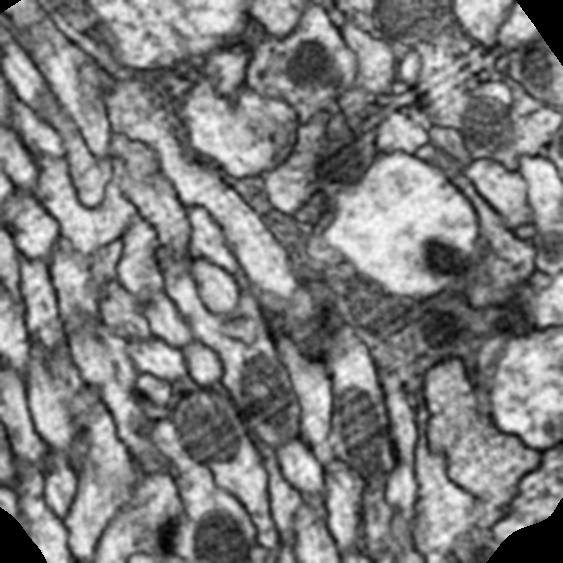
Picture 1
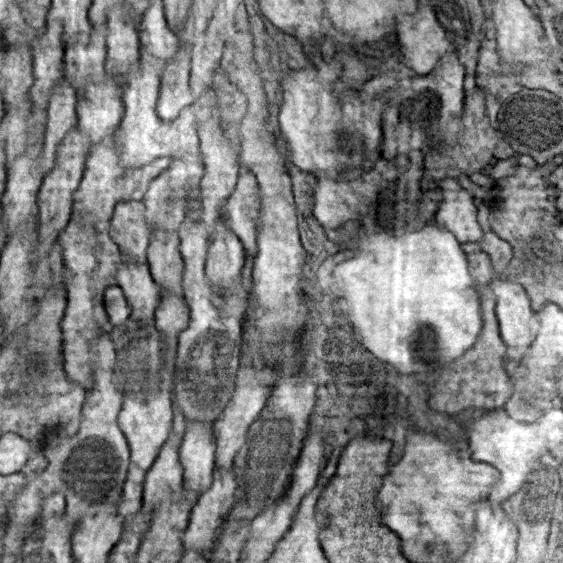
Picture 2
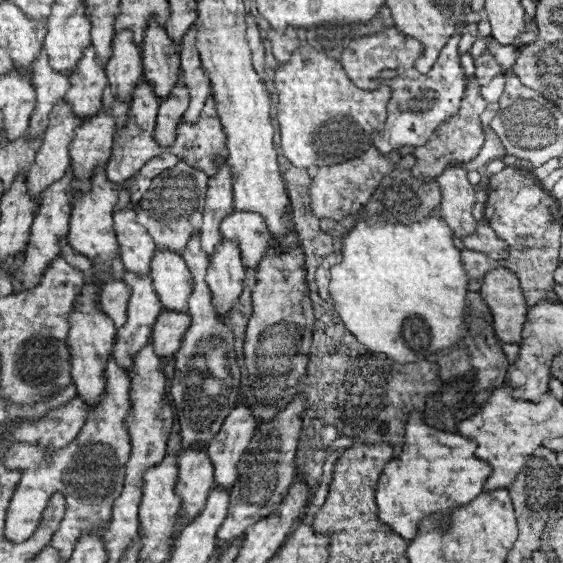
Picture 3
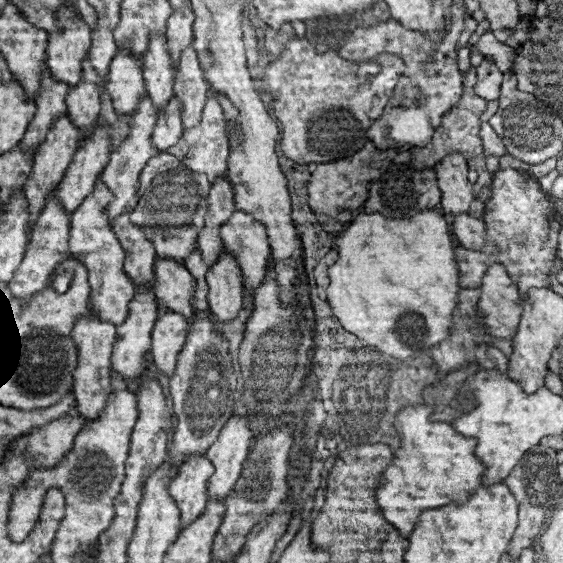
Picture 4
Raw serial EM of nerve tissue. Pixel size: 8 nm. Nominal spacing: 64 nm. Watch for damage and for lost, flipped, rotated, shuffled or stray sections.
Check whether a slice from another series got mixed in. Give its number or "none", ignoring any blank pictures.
none

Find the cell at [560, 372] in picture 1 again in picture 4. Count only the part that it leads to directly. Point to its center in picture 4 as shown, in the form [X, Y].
[435, 466]

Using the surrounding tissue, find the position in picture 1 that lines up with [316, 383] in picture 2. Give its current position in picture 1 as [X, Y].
[365, 349]

